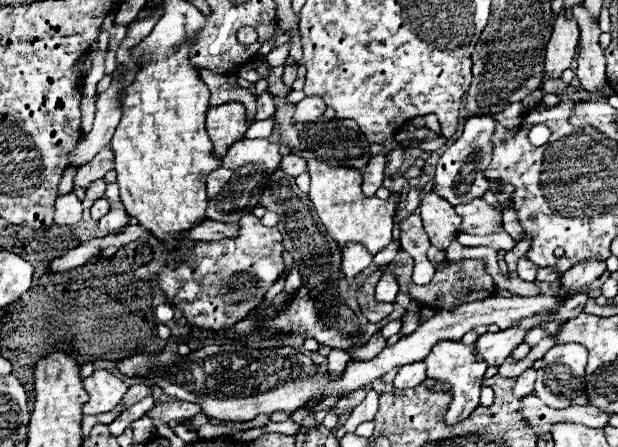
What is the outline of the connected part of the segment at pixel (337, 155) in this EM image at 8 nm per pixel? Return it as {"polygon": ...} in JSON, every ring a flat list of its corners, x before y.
{"polygon":[[283,66,269,68,269,72,265,76,261,76,255,68,241,68,239,76,249,80,251,84,255,84,261,78,267,80,267,92,275,96,275,108,277,108,273,114,273,124,279,130,279,142,283,146,291,148,291,152,295,152,297,156,301,156,305,160,309,160,309,158,323,160,331,166,347,166,347,168,357,168,357,170,363,170,367,166,367,160,371,158,369,142,353,120,333,118,333,120,317,120,317,122,293,122,291,114,295,112,295,104,289,104,285,100,289,94,289,88,283,82]]}

